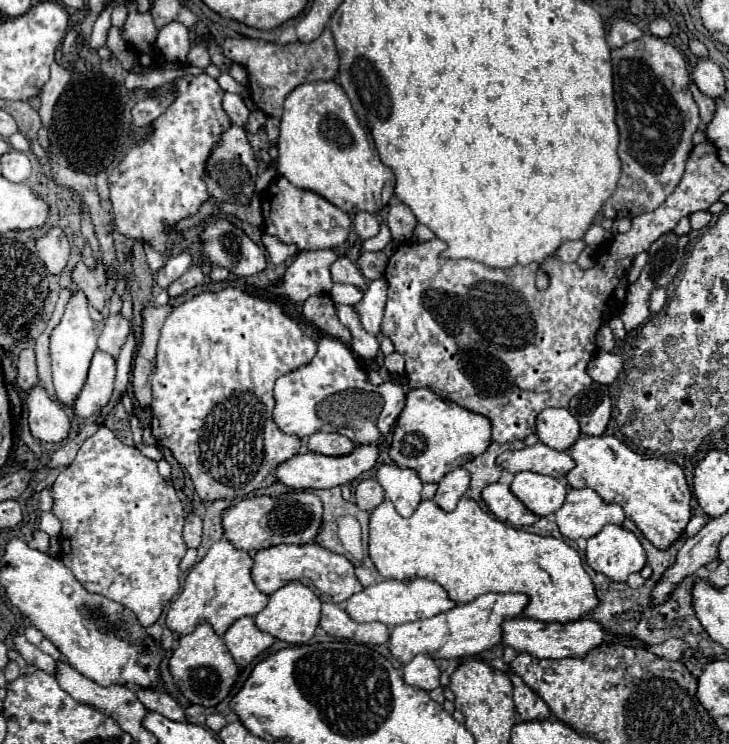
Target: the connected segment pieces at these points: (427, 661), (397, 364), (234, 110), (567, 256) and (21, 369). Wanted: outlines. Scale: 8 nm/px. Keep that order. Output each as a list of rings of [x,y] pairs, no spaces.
[[[416,655],[404,665],[404,681],[412,687],[432,691],[440,685],[440,669],[430,655]]]
[[[390,353],[388,357],[384,357],[384,367],[390,371],[390,373],[404,373],[404,359],[400,353]]]
[[[226,93],[224,99],[222,99],[222,107],[224,107],[224,111],[228,113],[228,117],[230,117],[232,123],[236,123],[236,125],[240,125],[240,127],[244,127],[244,125],[248,123],[250,111],[248,111],[248,107],[244,105],[244,101],[242,101],[240,95],[236,95],[236,93]]]
[[[562,243],[558,249],[556,249],[556,257],[560,261],[576,261],[578,253],[584,249],[584,243]]]
[[[30,347],[22,349],[20,355],[18,355],[16,367],[18,367],[18,379],[16,379],[16,383],[18,383],[18,387],[24,393],[28,393],[34,385],[38,385],[38,371],[36,371],[34,349],[30,349]]]

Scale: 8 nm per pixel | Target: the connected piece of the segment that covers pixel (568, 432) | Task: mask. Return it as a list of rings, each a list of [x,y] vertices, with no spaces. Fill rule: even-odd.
[[[544,409],[536,417],[536,435],[552,449],[568,451],[582,435],[580,423],[568,409]]]

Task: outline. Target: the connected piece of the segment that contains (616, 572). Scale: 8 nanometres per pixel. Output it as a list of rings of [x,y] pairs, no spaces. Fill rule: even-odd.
[[[606,525],[598,535],[588,539],[586,563],[614,581],[626,581],[630,573],[642,571],[646,553],[632,531],[622,525]]]

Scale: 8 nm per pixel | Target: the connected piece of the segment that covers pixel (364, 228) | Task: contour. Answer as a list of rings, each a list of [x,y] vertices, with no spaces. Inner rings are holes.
[[[360,211],[360,213],[356,213],[356,217],[354,217],[354,229],[356,229],[358,237],[360,237],[362,241],[366,241],[366,239],[378,235],[378,231],[380,231],[380,221],[378,221],[378,217],[376,217],[374,213]]]

